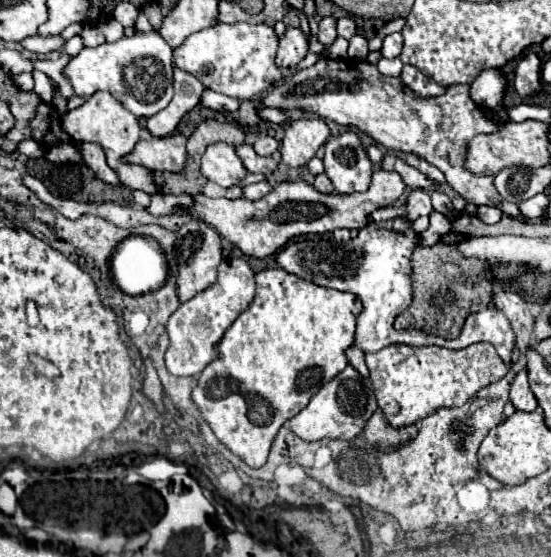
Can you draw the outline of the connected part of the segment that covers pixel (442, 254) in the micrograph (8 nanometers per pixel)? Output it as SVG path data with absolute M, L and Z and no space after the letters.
M437 242L433 246L417 246L413 252L413 304L397 316L395 328L415 328L447 340L459 336L465 318L471 312L485 310L493 296L493 280L489 264L479 258L463 256L455 246Z

